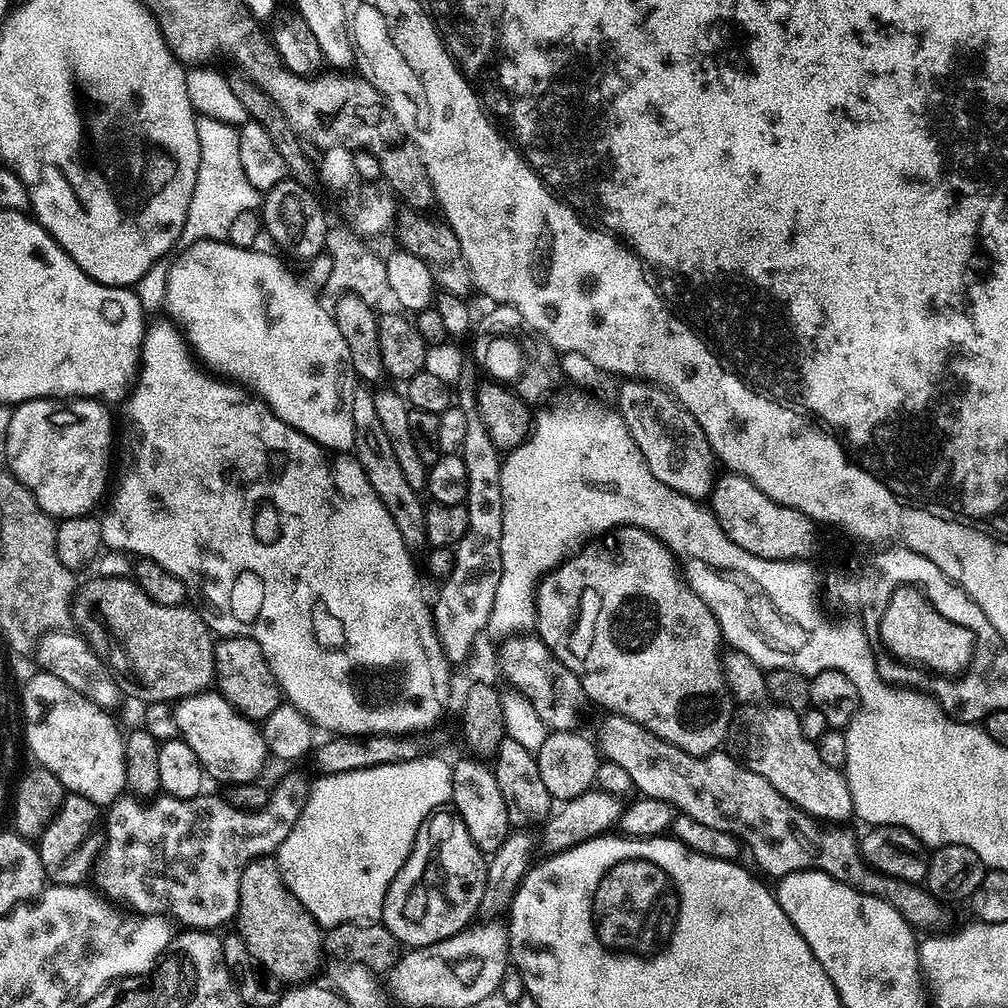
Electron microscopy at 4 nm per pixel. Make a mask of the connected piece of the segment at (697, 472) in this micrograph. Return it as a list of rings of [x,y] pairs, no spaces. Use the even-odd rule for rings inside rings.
[[[625,379],[620,388],[620,417],[626,422],[638,450],[650,466],[650,474],[658,482],[666,482],[670,490],[704,502],[711,497],[718,475],[718,461],[712,453],[710,442],[698,422],[684,409],[675,396],[663,388],[643,380]],[[717,468],[717,469],[716,469]]]

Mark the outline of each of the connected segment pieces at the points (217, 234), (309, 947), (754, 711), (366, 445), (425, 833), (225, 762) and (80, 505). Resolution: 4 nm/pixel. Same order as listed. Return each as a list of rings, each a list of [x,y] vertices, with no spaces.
[[[200,116],[196,121],[196,129],[200,151],[198,178],[194,182],[194,194],[190,198],[190,210],[186,210],[186,222],[180,240],[224,240],[238,214],[254,212],[261,207],[262,194],[250,186],[250,181],[242,171],[238,155],[240,130],[237,125]]]
[[[271,855],[259,856],[242,870],[234,927],[257,965],[265,973],[277,976],[284,986],[309,983],[320,968],[320,959],[326,956],[325,933],[306,906],[286,887],[280,865]]]
[[[775,702],[737,707],[728,725],[726,744],[741,764],[754,770],[754,774],[762,774],[782,798],[803,812],[825,822],[853,819],[852,799],[843,771],[822,762],[817,745],[802,734],[800,716],[793,709]]]
[[[358,388],[351,409],[355,428],[353,455],[362,466],[363,473],[370,481],[370,486],[382,499],[383,505],[386,506],[386,510],[394,519],[394,524],[401,531],[402,542],[406,542],[409,552],[419,554],[422,551],[421,553],[423,553],[429,547],[425,520],[427,507],[424,502],[421,502],[420,494],[406,482],[405,475],[402,474],[402,468],[398,465],[393,447],[390,446],[390,440],[387,438],[382,422],[379,421],[378,414],[375,412],[372,392],[369,389]]]
[[[440,810],[428,817],[418,839],[412,845],[412,853],[390,882],[384,899],[382,923],[401,945],[408,948],[420,948],[420,936],[428,936],[424,928],[416,932],[412,924],[416,924],[416,920],[432,920],[432,916],[436,916],[436,908],[432,908],[432,912],[428,912],[428,908],[420,908],[420,860],[444,860],[444,864],[448,864],[448,860],[476,860],[479,853],[470,834],[466,834],[466,826],[459,816],[447,816],[446,813],[447,811]]]
[[[205,690],[175,701],[174,711],[179,739],[185,740],[190,750],[198,754],[198,762],[211,779],[213,776],[224,784],[244,784],[263,770],[264,760],[269,759],[263,731],[230,706],[219,691]]]
[[[72,398],[67,403],[27,400],[11,409],[8,433],[2,440],[8,455],[7,471],[31,490],[47,516],[87,516],[99,502],[112,446],[112,416],[108,408],[107,403],[95,398]]]

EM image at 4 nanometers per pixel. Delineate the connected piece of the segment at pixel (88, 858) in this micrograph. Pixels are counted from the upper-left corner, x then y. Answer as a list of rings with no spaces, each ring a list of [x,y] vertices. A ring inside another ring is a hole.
[[[65,795],[55,818],[38,837],[38,851],[45,877],[52,884],[83,885],[101,854],[105,837],[101,805],[90,802],[90,798]]]

